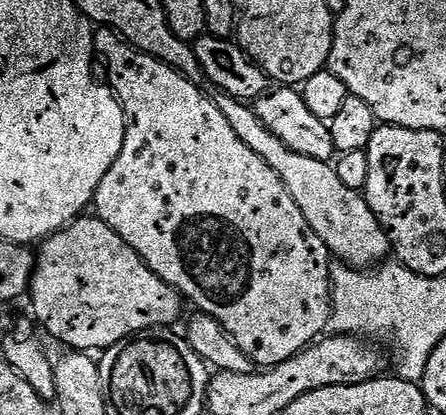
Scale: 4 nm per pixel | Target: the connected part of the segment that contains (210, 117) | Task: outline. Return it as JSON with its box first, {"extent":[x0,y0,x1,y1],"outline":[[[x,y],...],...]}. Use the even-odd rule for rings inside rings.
{"extent":[93,28,333,368],"outline":[[[103,28],[95,35],[95,48],[98,57],[107,61],[107,78],[112,90],[119,98],[119,103],[123,106],[123,111],[127,117],[127,131],[125,132],[125,144],[121,148],[121,156],[113,160],[113,168],[105,172],[105,180],[95,193],[93,210],[98,217],[102,218],[109,228],[113,228],[141,256],[145,265],[155,273],[161,280],[165,280],[178,290],[180,295],[188,303],[195,305],[196,311],[208,314],[225,328],[225,332],[235,341],[243,352],[255,362],[256,367],[270,368],[289,360],[295,354],[307,349],[312,342],[316,341],[328,329],[331,320],[331,267],[333,265],[333,255],[328,250],[327,245],[309,228],[309,220],[301,216],[301,208],[289,196],[281,176],[249,148],[233,132],[229,120],[221,112],[221,108],[215,103],[214,97],[205,95],[199,91],[200,87],[189,81],[184,75],[174,70],[172,66],[166,66],[161,60],[157,60],[151,54],[145,54],[141,50],[135,49],[130,42],[124,40],[110,28]]]}

